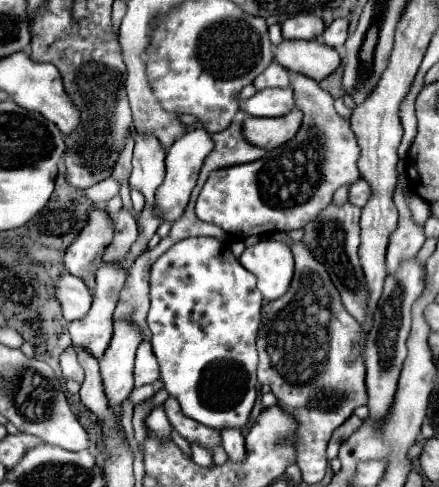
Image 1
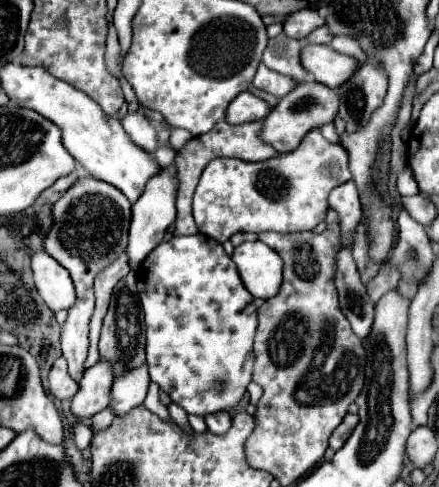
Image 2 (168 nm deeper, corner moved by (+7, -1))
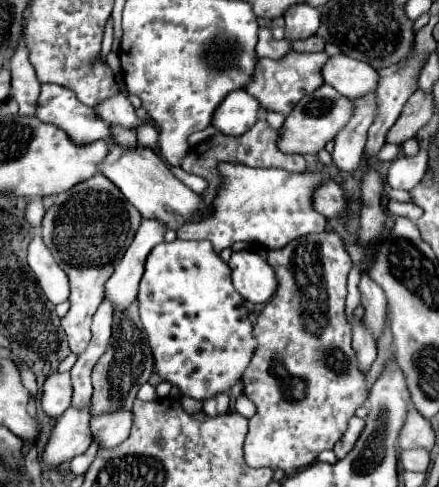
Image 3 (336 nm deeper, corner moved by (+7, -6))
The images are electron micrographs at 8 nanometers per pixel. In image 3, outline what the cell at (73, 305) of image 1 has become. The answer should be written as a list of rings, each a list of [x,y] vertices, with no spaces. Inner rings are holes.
[[[37,232],[29,244],[29,256],[27,262],[31,270],[37,276],[39,286],[43,288],[43,294],[47,296],[49,302],[61,304],[69,298],[69,280],[67,274],[59,268],[59,264],[53,260],[51,252],[43,244],[41,234]]]

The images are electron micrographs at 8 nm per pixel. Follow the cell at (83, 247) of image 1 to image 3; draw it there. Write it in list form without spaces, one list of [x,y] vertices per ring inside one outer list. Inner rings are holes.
[[[95,174],[65,194],[57,194],[53,206],[45,212],[41,224],[45,246],[51,250],[53,258],[71,282],[71,310],[61,320],[61,326],[67,334],[69,348],[75,354],[81,354],[91,340],[89,326],[97,306],[103,302],[103,284],[109,274],[113,274],[113,266],[121,260],[121,254],[125,254],[135,238],[139,228],[137,214],[139,210],[133,208],[121,190],[103,174]]]

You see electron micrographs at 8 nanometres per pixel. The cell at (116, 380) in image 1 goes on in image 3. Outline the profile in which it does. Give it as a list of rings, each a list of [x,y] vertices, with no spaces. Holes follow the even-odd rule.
[[[71,406],[61,418],[57,418],[55,428],[49,434],[49,442],[41,456],[49,468],[55,470],[89,448],[89,420],[89,406],[85,406],[85,410],[73,410]]]

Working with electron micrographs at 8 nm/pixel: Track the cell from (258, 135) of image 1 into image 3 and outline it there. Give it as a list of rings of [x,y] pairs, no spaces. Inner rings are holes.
[[[323,84],[321,88],[315,90],[315,94],[305,96],[293,110],[293,114],[289,114],[285,118],[283,128],[279,130],[279,140],[277,146],[281,152],[285,154],[317,154],[325,148],[327,142],[335,140],[337,132],[341,130],[341,126],[345,126],[349,122],[349,118],[353,116],[353,102],[345,96],[341,96],[333,86]]]

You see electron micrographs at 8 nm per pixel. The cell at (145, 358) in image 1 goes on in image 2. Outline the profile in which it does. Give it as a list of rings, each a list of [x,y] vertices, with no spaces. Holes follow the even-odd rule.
[[[147,365],[129,369],[119,379],[115,379],[111,389],[111,405],[109,405],[115,411],[115,415],[127,413],[129,409],[141,405],[147,395],[149,383],[151,379],[149,379]]]

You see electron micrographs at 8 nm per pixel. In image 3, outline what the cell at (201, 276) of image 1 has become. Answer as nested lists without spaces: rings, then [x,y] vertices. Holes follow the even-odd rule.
[[[161,242],[147,256],[137,302],[141,322],[155,356],[157,374],[171,382],[183,396],[203,402],[219,392],[231,390],[231,386],[241,380],[241,374],[245,372],[245,366],[249,364],[249,358],[255,350],[249,310],[245,308],[245,300],[231,284],[229,266],[213,252],[209,242]]]

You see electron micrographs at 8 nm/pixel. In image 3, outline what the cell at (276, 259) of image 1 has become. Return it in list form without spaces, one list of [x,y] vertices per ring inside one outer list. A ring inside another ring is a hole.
[[[233,252],[227,262],[231,268],[233,286],[237,292],[253,304],[263,304],[273,296],[277,280],[273,268],[255,252]]]

